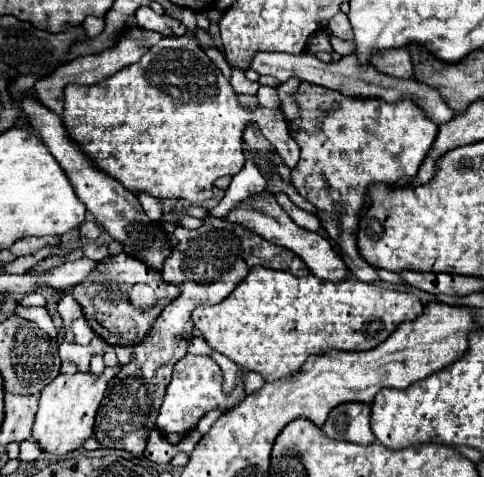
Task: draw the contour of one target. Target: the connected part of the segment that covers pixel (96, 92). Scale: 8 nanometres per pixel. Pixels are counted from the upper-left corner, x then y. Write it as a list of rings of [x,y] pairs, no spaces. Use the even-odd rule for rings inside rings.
[[[151,47],[143,59],[129,65],[115,75],[95,85],[67,85],[65,87],[65,109],[61,115],[67,125],[67,133],[77,141],[85,153],[95,161],[99,169],[121,181],[131,193],[147,191],[153,197],[187,199],[201,203],[211,199],[213,181],[223,175],[235,175],[245,165],[241,151],[243,131],[247,125],[259,125],[261,133],[273,143],[285,167],[295,169],[300,159],[300,148],[289,135],[289,127],[283,119],[281,109],[267,109],[257,105],[255,109],[239,103],[229,79],[213,65],[207,53],[197,49],[159,49]],[[171,87],[177,91],[171,95]]]

